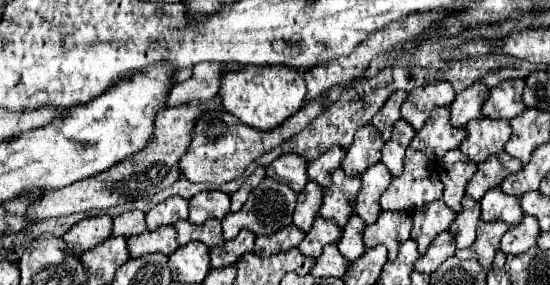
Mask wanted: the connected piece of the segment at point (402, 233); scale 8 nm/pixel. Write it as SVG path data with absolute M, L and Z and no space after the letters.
M387 211L381 213L377 223L367 225L365 229L365 245L377 247L385 245L389 251L389 261L397 259L399 247L411 237L411 213Z

